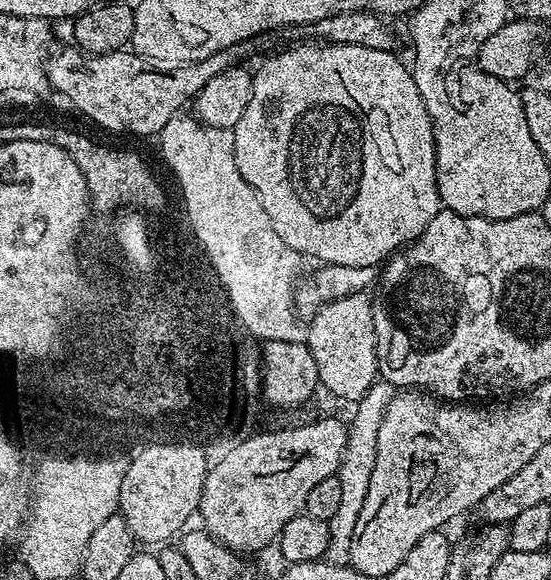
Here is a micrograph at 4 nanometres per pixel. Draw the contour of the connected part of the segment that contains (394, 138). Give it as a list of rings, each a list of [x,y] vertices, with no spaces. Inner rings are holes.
[[[335,44],[293,46],[296,46],[293,50],[284,50],[273,58],[265,57],[260,71],[257,69],[252,75],[250,104],[246,104],[246,112],[242,112],[242,120],[238,120],[238,124],[232,130],[238,172],[242,172],[242,180],[246,180],[250,188],[254,188],[266,216],[270,216],[270,224],[274,224],[274,232],[282,236],[282,241],[295,254],[305,259],[317,258],[315,260],[317,263],[330,266],[356,268],[355,266],[377,265],[376,267],[379,267],[401,248],[420,238],[424,229],[430,224],[430,220],[434,220],[434,216],[438,216],[442,208],[436,183],[436,145],[426,104],[422,104],[422,96],[418,92],[418,84],[414,84],[411,69],[405,63],[403,66],[391,50]]]

